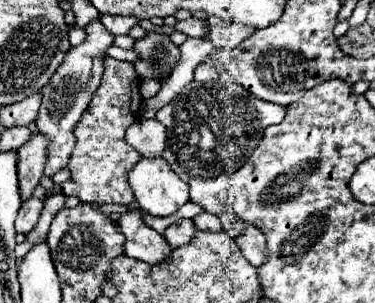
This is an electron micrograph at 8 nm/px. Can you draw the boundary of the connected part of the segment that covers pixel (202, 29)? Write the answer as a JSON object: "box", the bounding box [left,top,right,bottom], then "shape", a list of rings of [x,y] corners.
{"box":[176,18,208,38],"shape":[[[188,18],[176,24],[178,32],[184,32],[186,36],[196,36],[202,38],[208,34],[208,22],[206,20],[198,20],[198,18]]]}

